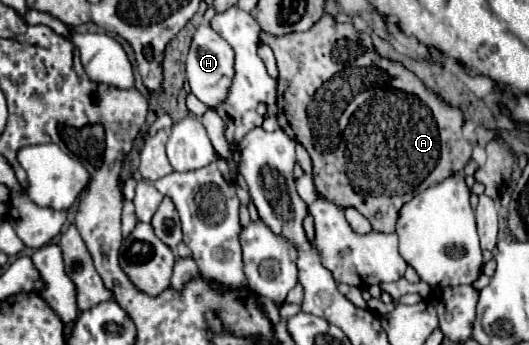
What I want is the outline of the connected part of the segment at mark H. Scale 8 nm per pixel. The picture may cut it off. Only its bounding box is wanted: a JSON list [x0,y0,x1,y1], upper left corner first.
[186,24,234,110]

